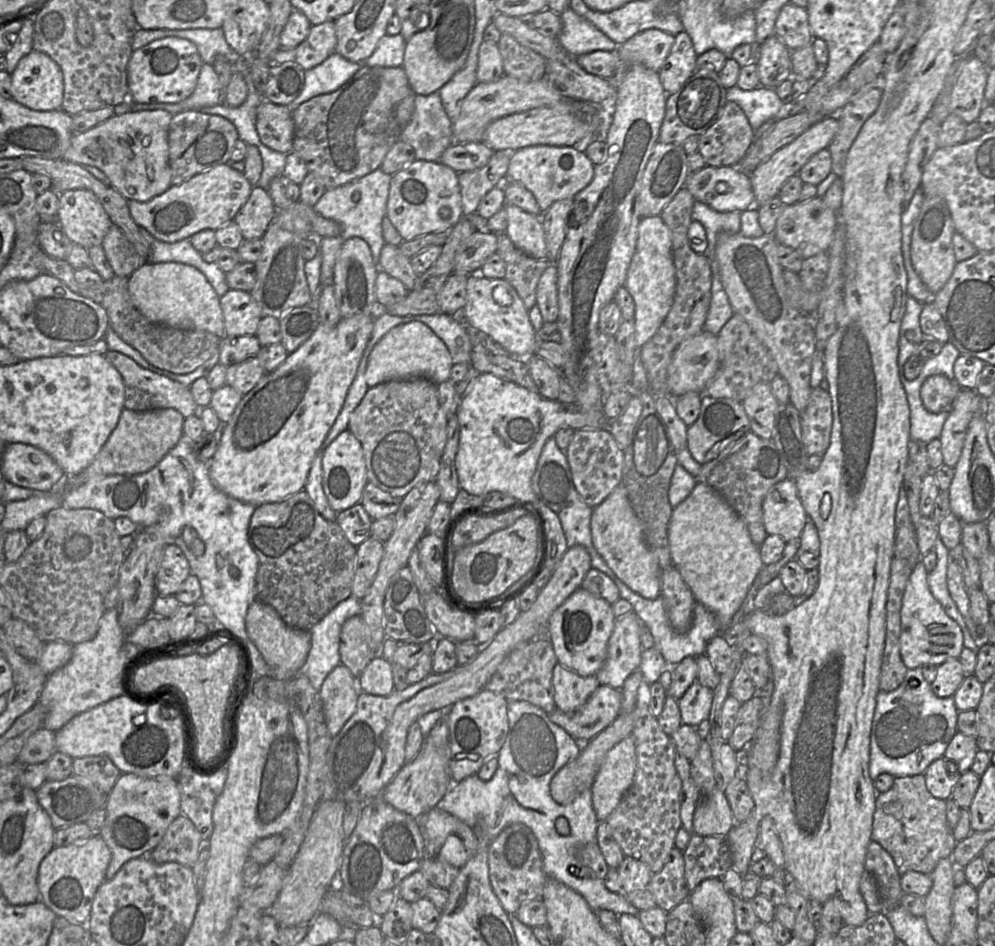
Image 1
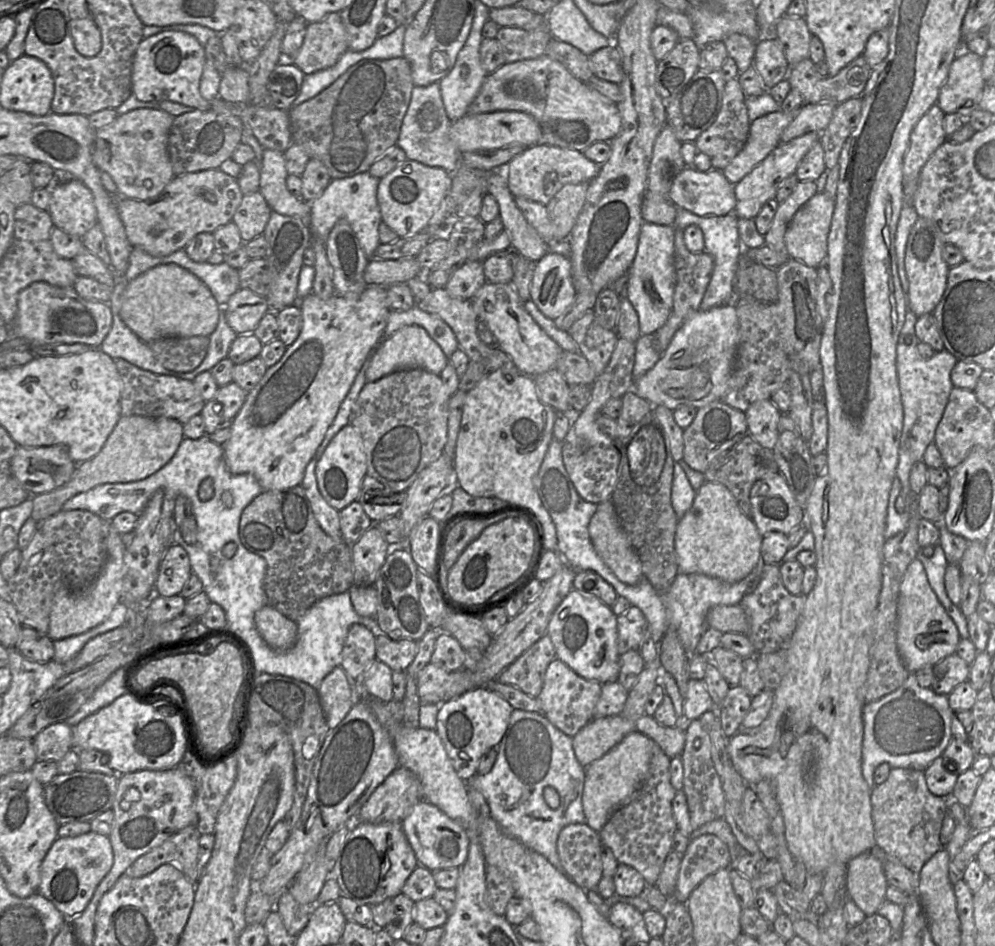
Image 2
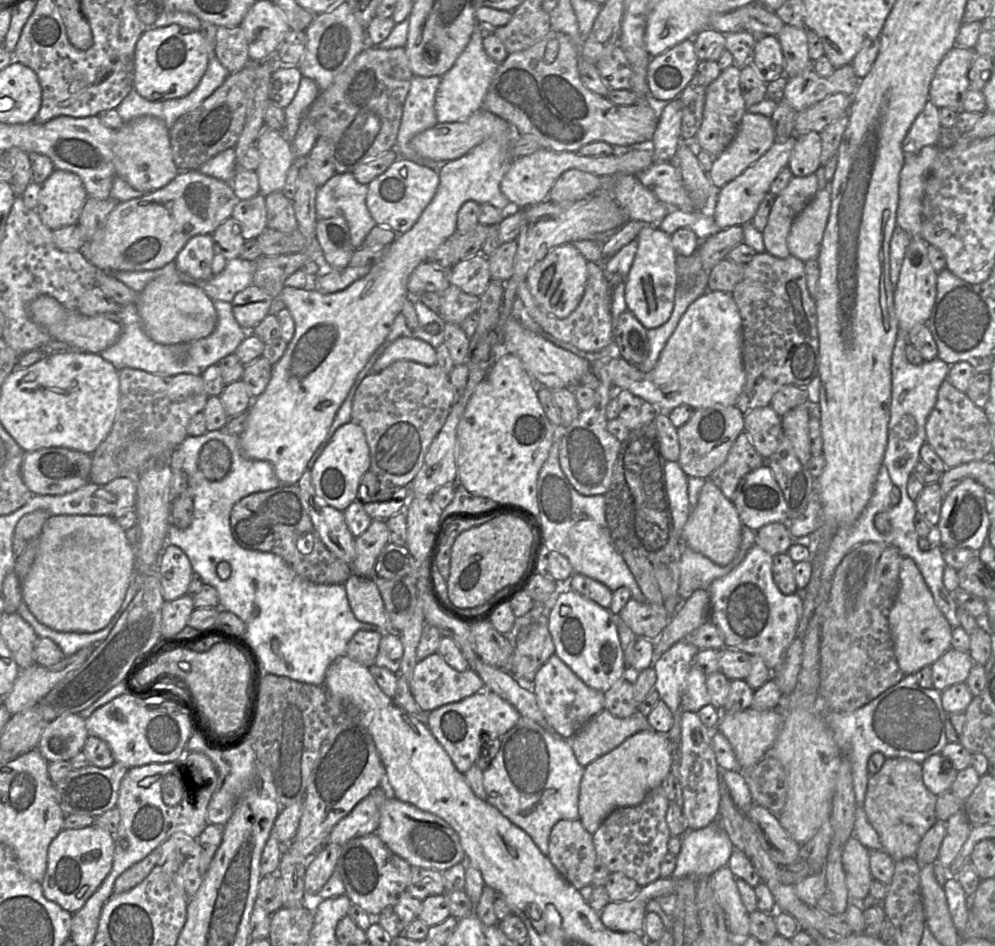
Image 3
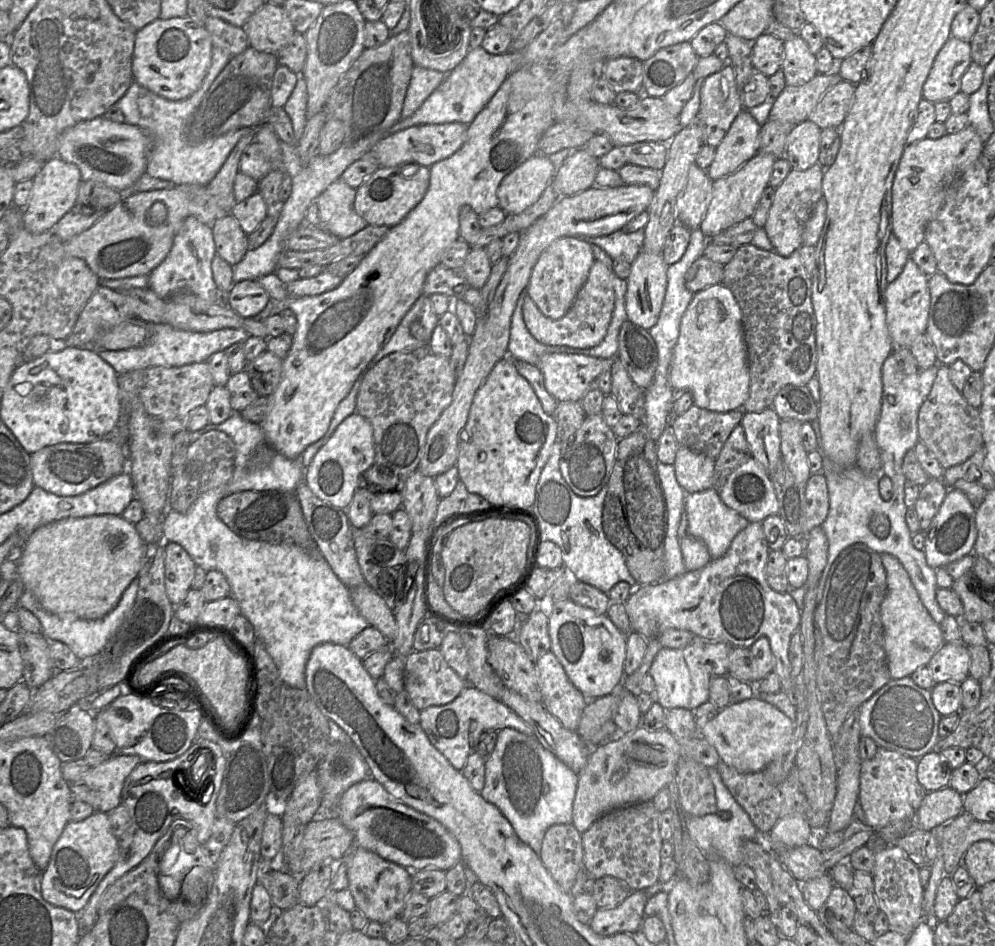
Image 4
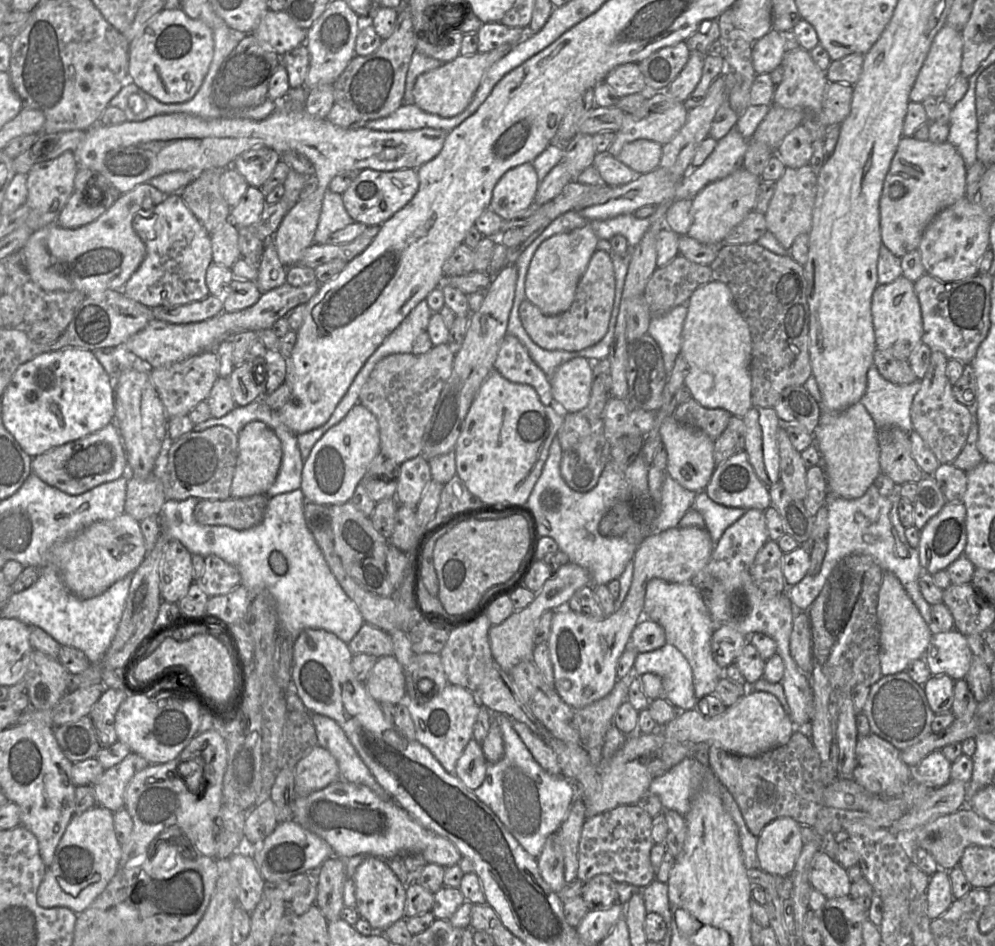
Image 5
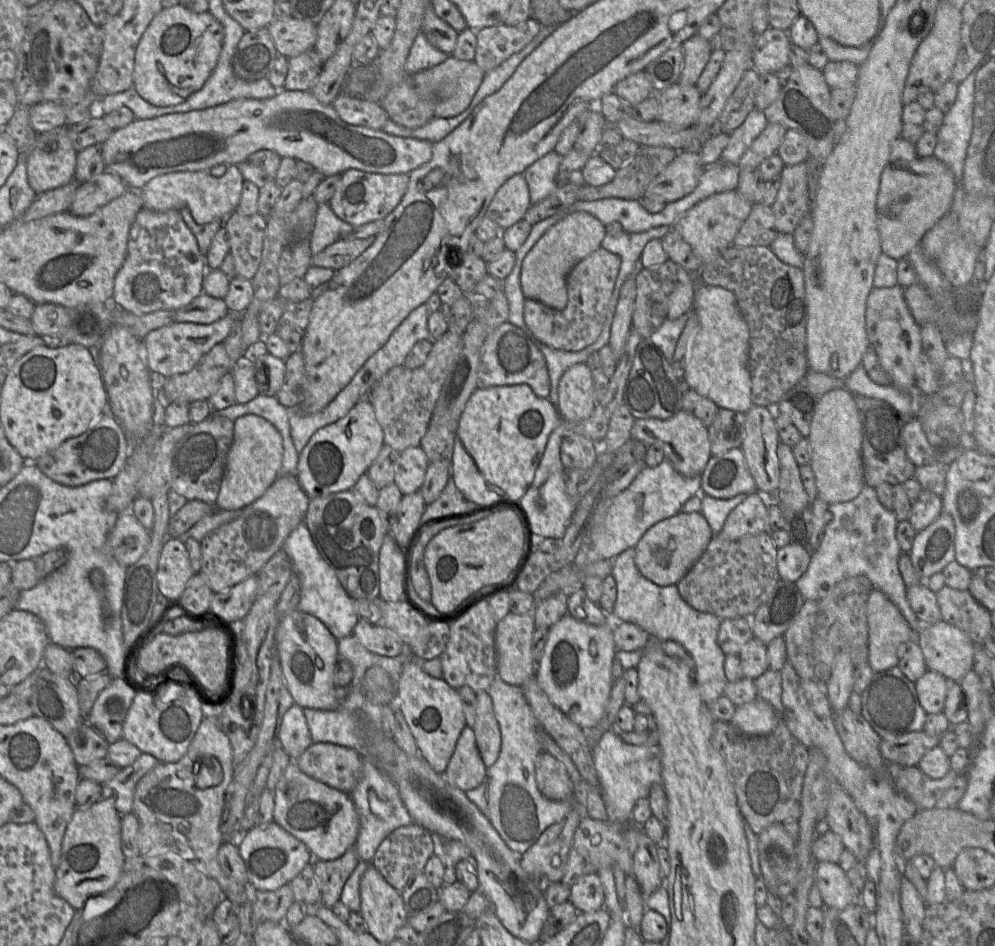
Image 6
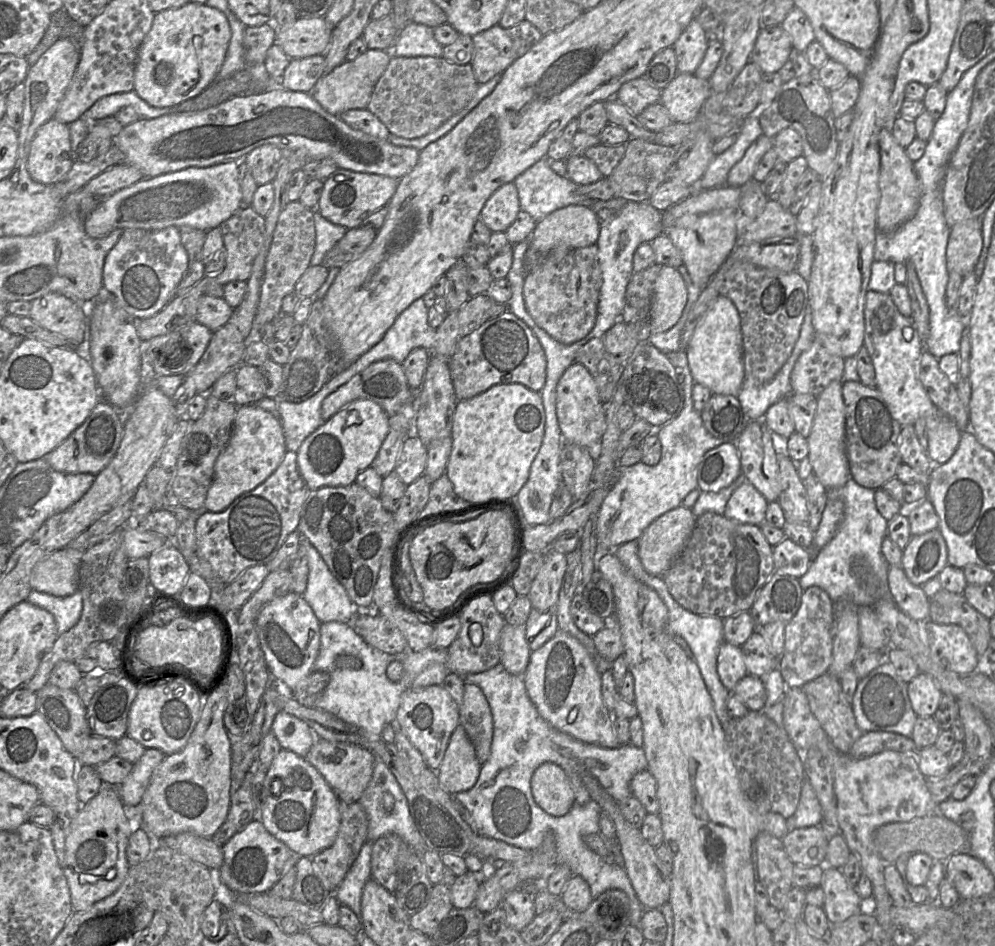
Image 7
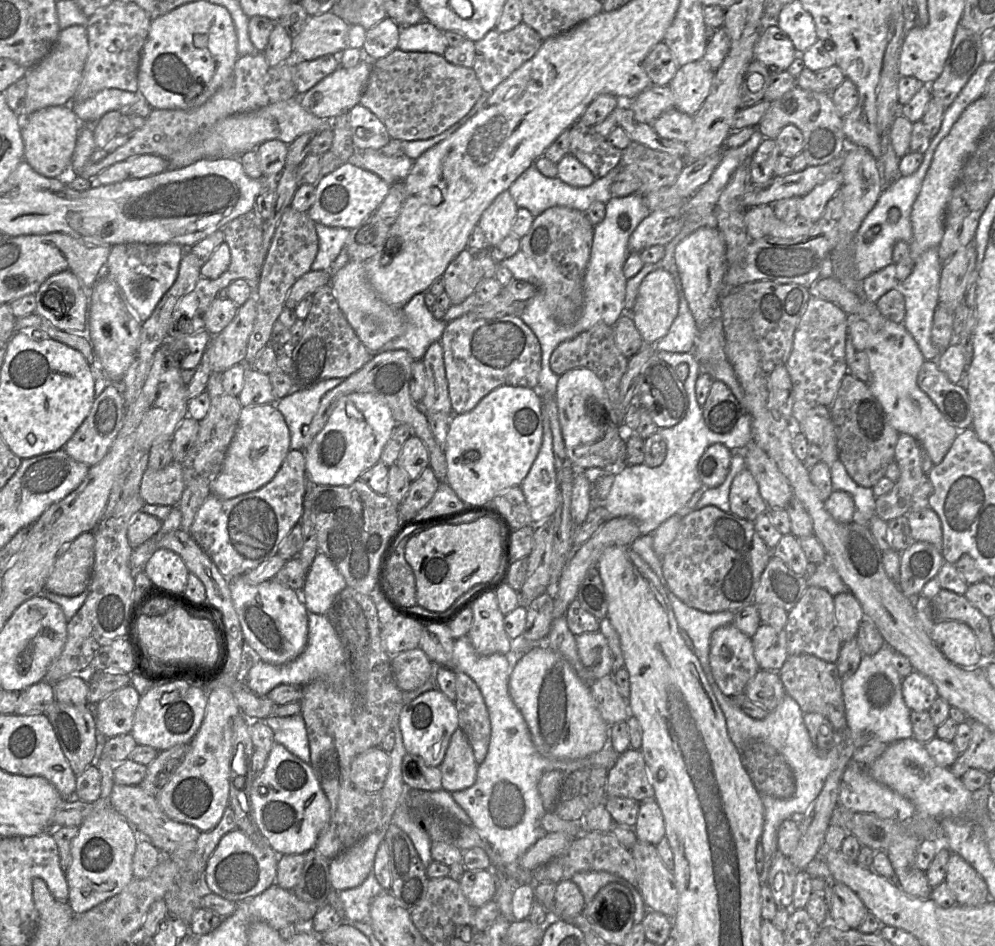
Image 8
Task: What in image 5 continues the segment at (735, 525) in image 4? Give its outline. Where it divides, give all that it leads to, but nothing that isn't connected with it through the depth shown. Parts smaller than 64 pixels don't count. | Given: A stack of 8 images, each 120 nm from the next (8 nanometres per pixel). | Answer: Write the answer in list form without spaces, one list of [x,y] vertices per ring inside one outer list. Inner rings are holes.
[[[704,491],[696,494],[691,508],[703,517],[705,528],[714,544],[719,541],[724,531],[747,511],[743,508],[725,507],[715,503]]]

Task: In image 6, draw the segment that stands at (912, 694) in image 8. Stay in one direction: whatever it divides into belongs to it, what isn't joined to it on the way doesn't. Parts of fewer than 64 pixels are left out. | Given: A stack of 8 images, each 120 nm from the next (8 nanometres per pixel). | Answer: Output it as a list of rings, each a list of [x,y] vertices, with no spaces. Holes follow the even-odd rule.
[[[927,670],[915,682],[919,702],[927,714],[943,712],[949,683],[945,677],[932,670]]]

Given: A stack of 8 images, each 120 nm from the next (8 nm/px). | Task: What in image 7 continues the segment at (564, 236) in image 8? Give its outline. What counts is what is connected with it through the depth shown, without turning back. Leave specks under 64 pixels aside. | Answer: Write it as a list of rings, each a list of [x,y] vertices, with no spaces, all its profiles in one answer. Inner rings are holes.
[[[596,244],[582,248],[557,247],[526,274],[523,286],[525,307],[549,336],[562,344],[573,344],[586,337],[595,325],[601,285]]]

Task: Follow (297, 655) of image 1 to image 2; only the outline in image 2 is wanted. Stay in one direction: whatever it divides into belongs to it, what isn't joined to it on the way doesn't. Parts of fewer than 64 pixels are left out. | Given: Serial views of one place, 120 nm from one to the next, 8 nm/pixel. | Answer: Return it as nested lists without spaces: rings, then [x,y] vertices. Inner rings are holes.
[[[265,605],[254,615],[256,629],[269,647],[286,651],[297,638],[297,621],[292,621],[271,605]]]

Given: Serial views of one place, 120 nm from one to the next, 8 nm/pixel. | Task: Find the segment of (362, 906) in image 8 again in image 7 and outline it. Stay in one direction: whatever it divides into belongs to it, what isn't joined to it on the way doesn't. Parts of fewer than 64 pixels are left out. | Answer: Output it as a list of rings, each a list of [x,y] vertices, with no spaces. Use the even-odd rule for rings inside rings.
[[[372,843],[363,845],[353,866],[336,890],[336,898],[341,905],[350,908],[361,919],[361,900],[365,883],[372,878]]]

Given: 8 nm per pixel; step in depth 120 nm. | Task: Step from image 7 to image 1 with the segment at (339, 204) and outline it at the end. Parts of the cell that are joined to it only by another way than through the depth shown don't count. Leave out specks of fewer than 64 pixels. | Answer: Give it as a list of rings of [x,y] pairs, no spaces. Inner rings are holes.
[[[415,160],[391,177],[386,217],[404,241],[434,233],[448,232],[463,218],[458,173],[440,163]]]

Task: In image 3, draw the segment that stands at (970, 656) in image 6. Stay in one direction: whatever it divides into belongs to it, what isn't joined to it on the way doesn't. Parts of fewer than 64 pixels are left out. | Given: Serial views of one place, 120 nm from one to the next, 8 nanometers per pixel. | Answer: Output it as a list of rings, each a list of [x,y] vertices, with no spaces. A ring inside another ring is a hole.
[[[951,647],[931,665],[933,688],[942,692],[954,684],[965,683],[973,665],[969,652]]]

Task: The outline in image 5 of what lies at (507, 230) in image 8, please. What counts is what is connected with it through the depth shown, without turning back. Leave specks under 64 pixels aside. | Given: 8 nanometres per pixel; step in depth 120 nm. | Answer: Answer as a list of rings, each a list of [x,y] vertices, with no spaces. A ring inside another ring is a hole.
[[[531,162],[508,170],[496,183],[489,209],[509,220],[527,209],[538,189],[538,177]]]

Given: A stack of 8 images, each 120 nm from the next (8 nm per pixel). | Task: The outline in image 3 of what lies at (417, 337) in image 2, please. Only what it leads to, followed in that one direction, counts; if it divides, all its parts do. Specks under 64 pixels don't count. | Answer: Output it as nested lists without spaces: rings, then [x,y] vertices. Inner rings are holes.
[[[397,338],[375,361],[370,373],[378,373],[398,360],[408,360],[425,366],[433,366],[437,364],[436,349],[421,339]]]

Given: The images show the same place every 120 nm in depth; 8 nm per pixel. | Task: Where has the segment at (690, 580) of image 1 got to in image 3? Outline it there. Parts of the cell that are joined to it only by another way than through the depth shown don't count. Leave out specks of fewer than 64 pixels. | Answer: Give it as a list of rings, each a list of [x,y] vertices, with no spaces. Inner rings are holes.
[[[708,478],[695,507],[683,527],[681,538],[688,548],[704,555],[715,564],[726,566],[734,559],[742,542],[743,524],[732,501]]]

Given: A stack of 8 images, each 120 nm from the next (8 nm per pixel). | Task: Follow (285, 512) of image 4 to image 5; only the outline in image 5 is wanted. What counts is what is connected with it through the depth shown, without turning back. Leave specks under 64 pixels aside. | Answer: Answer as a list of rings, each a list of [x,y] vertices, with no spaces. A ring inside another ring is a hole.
[[[266,494],[226,500],[201,499],[195,506],[194,518],[202,525],[248,530],[262,521],[268,500]]]

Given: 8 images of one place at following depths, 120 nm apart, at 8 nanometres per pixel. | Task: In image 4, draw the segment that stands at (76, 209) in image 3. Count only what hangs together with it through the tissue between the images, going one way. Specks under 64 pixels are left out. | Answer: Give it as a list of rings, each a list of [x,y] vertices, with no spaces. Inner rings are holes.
[[[58,155],[45,161],[32,178],[32,188],[27,205],[22,209],[22,227],[31,233],[53,231],[58,221],[76,203],[81,174],[77,165],[61,159]]]

